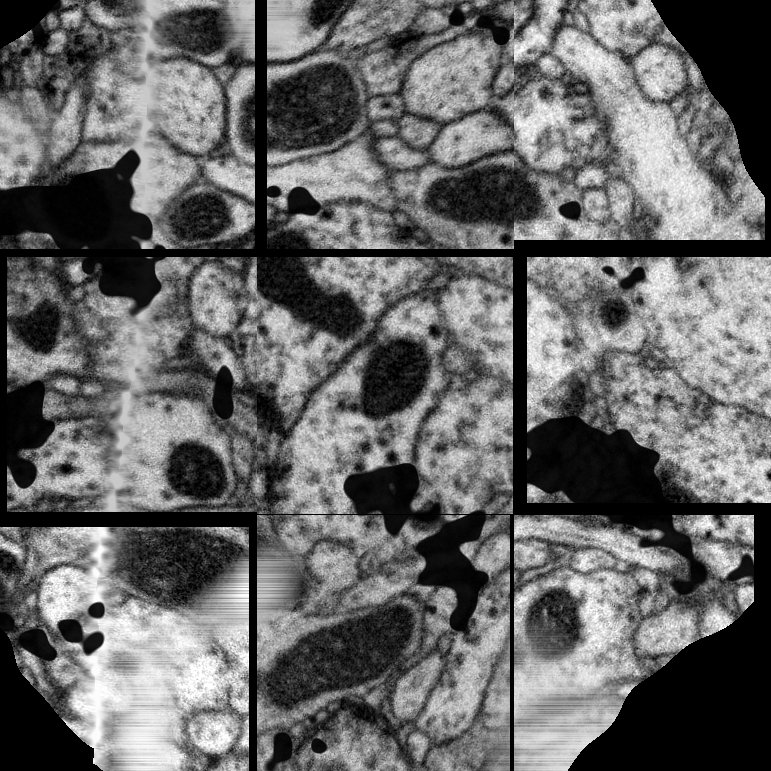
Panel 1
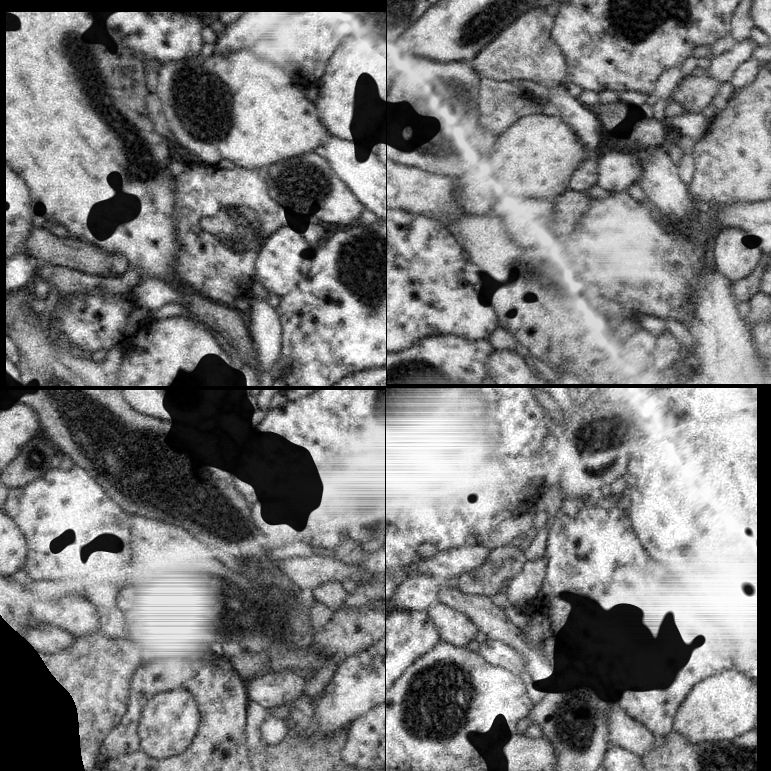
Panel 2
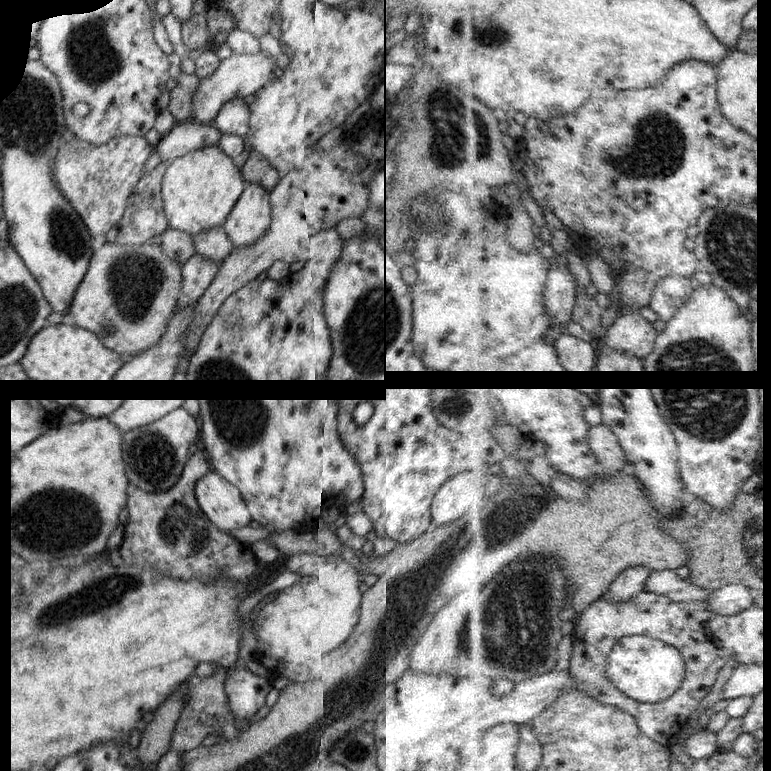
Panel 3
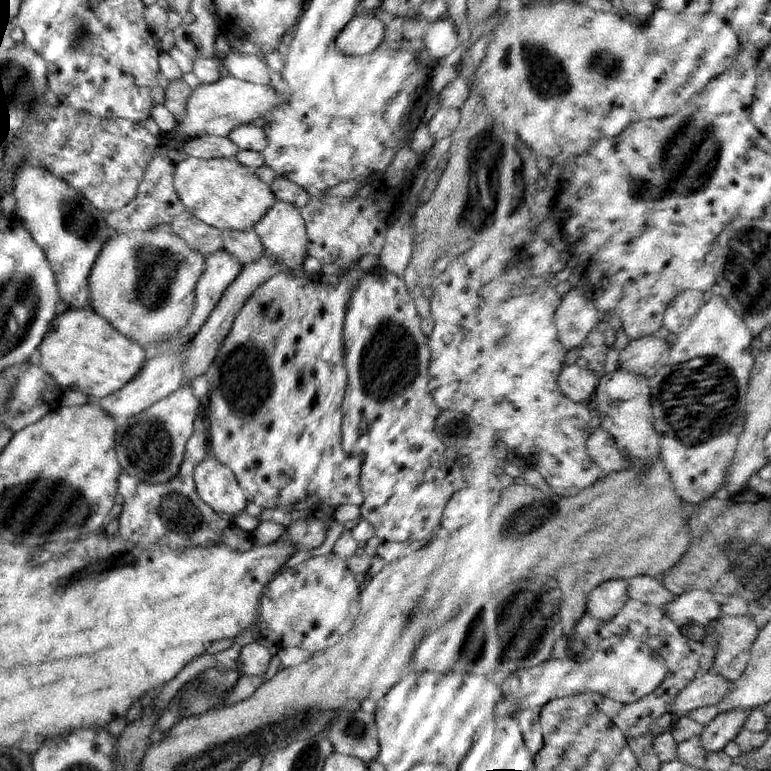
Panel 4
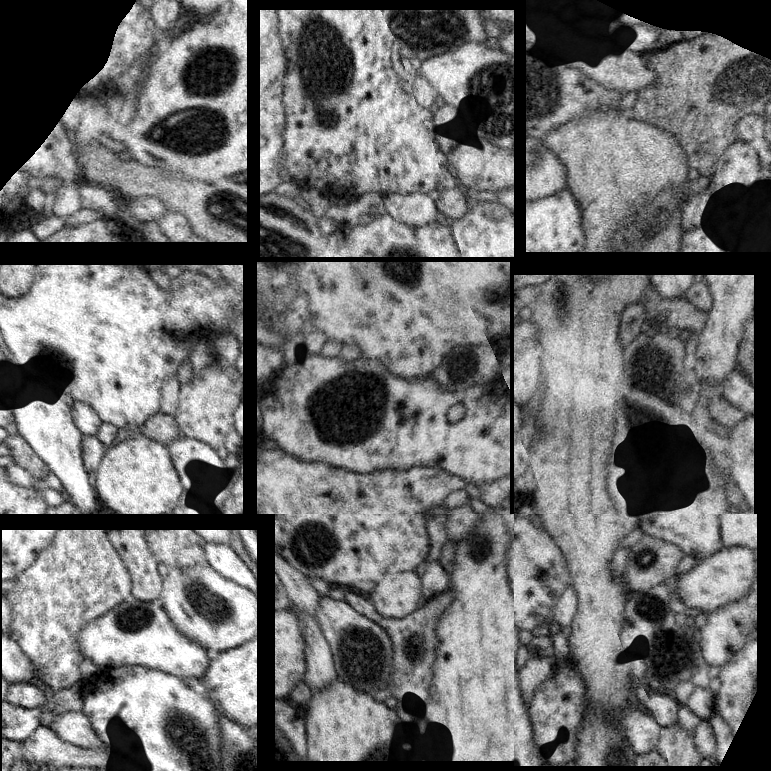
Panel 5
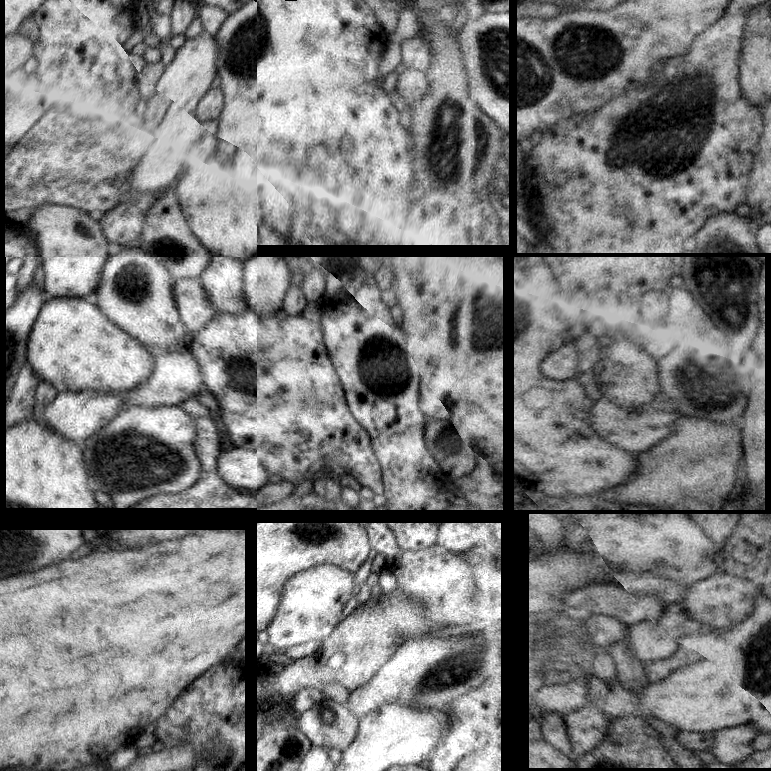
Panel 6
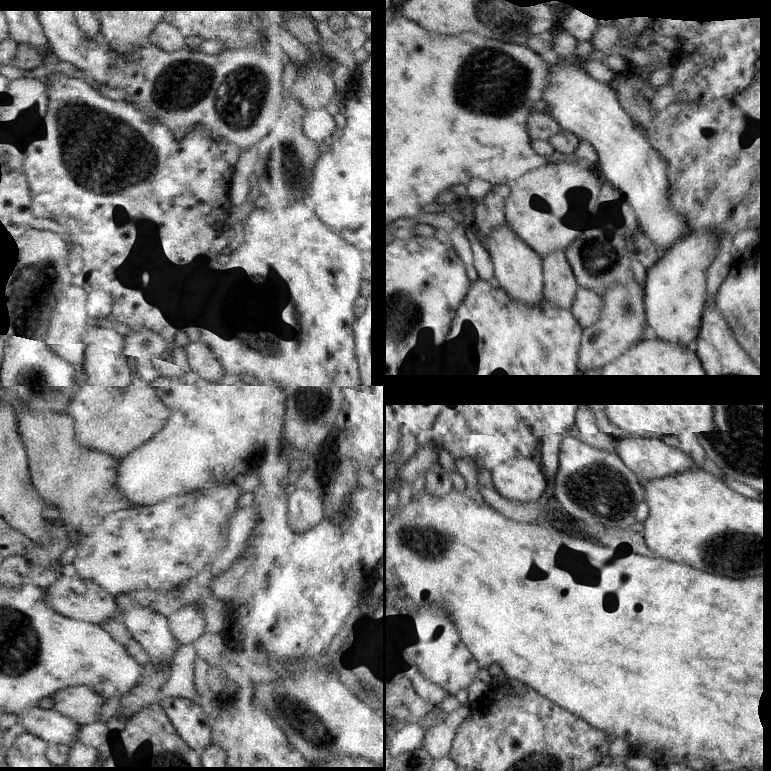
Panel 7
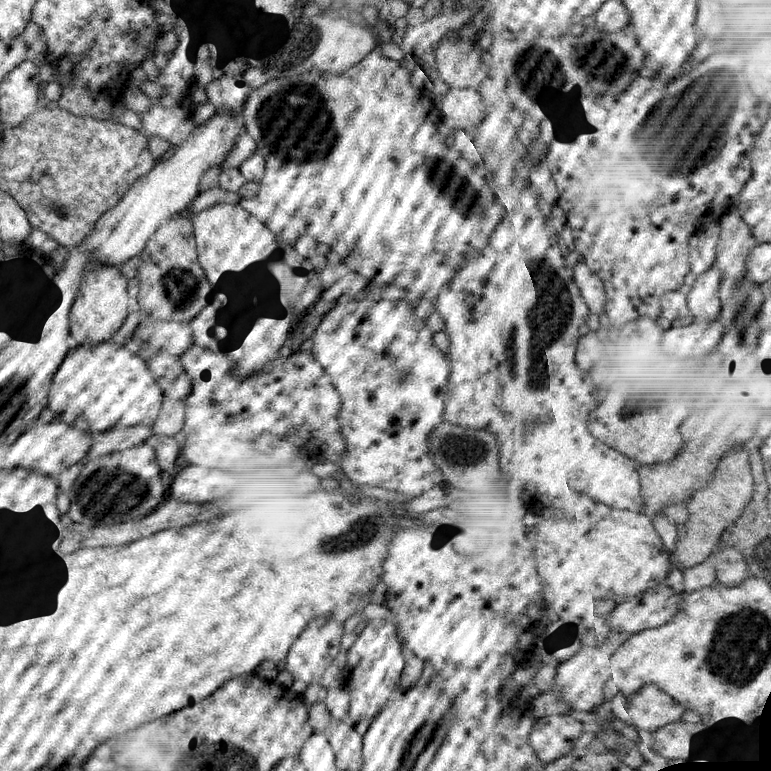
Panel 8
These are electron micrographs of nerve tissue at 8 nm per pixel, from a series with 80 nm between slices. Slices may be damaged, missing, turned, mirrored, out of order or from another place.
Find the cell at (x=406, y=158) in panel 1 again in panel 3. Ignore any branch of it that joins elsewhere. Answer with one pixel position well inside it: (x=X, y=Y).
(x=197, y=274)

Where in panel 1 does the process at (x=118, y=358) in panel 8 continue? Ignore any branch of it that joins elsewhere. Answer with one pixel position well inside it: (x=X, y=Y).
(x=188, y=102)

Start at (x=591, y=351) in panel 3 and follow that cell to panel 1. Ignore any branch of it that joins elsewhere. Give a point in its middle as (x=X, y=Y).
(x=499, y=554)

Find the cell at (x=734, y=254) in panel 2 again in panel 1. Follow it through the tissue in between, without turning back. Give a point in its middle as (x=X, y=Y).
(x=659, y=69)

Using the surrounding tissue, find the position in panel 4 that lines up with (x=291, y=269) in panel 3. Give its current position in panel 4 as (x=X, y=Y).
(x=324, y=271)

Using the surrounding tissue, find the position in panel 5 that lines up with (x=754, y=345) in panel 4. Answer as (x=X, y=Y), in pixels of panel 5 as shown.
(x=477, y=39)

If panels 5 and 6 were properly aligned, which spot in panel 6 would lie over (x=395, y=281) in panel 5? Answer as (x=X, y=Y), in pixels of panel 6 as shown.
(x=471, y=318)

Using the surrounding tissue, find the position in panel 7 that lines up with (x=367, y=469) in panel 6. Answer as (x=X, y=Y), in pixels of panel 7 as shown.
(x=395, y=469)

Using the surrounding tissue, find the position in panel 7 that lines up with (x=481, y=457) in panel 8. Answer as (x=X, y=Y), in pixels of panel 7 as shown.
(x=304, y=407)

